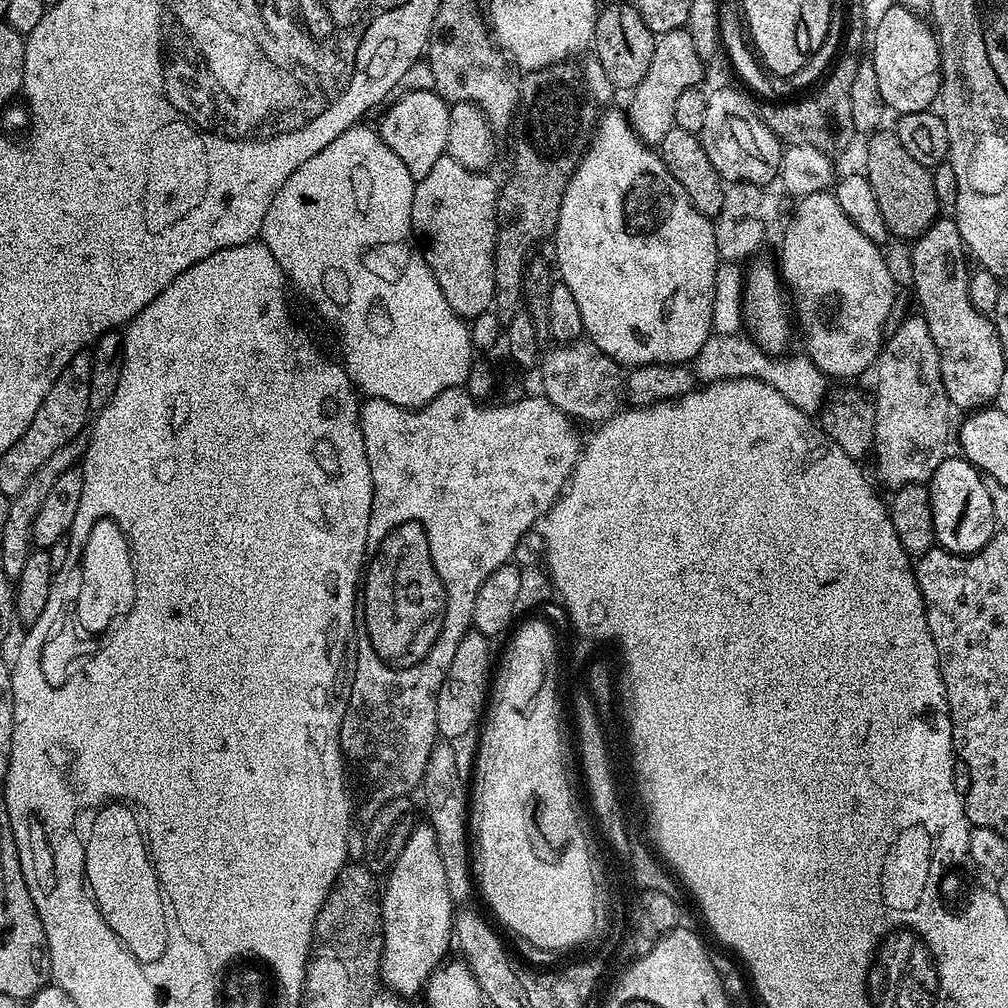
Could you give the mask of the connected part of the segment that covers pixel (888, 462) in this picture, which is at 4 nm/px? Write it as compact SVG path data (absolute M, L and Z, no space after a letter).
M913 314L894 328L885 339L880 359L874 365L876 421L871 449L874 456L876 454L877 474L892 490L907 484L927 484L950 452L950 405L946 386L942 386L938 346L934 346L934 338L930 338L930 330L919 315Z

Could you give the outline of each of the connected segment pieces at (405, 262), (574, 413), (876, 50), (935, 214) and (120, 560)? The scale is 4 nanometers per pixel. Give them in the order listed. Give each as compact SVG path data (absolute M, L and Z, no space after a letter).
M361 122L346 130L346 134L338 134L326 150L318 150L310 162L302 162L286 182L282 182L282 190L274 194L274 202L270 202L270 210L266 210L264 225L260 231L262 242L274 254L278 266L282 266L285 277L289 281L296 283L296 288L336 327L336 332L340 335L340 352L342 363L353 385L365 397L374 400L385 400L394 402L394 406L403 408L421 408L424 404L429 404L442 390L459 388L465 383L467 376L474 363L474 347L472 344L472 330L469 321L465 317L459 316L455 310L446 302L430 266L426 262L423 251L418 247L414 239L414 229L412 227L412 199L416 189L416 181L413 180L410 170L406 170L406 165L398 159L398 154L386 146L386 142L380 136L375 127L367 128L367 123Z
M587 339L573 340L571 344L557 343L549 347L539 357L539 368L540 384L544 387L541 388L543 396L567 416L577 421L589 420L592 426L599 426L621 411L624 390L621 365L602 354L602 350L598 350L598 346Z
M899 6L885 7L881 21L871 33L870 59L878 76L878 87L885 109L906 112L926 112L937 103L940 94L940 42L923 15Z
M877 130L867 137L868 153L864 156L863 171L866 173L870 186L874 186L874 194L878 198L878 207L882 210L882 218L886 218L886 226L889 233L893 237L905 236L908 242L916 239L935 222L941 215L942 205L938 194L934 194L934 182L932 181L932 173L929 169L921 166L918 162L914 162L914 158L910 158L906 146L902 146L902 142L898 142L895 131Z
M99 518L92 524L82 544L84 560L78 565L80 593L75 593L74 607L80 611L80 621L86 630L106 630L110 622L127 617L136 597L136 572L128 569L130 546L120 532L112 528L112 520Z

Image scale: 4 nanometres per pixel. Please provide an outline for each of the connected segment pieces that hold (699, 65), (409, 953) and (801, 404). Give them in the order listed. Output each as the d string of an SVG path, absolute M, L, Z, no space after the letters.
M684 28L661 32L656 36L650 70L646 70L646 78L631 89L632 101L626 107L628 124L635 130L640 143L659 146L662 138L666 138L666 130L674 127L674 106L678 102L678 94L697 87L704 76L704 68L705 61L700 59L698 50L694 50L694 42Z
M428 822L417 823L412 829L386 879L388 884L386 880L380 902L384 927L380 979L399 997L411 998L425 987L432 972L445 963L448 943L451 945L454 940L454 903L447 890L437 839Z
M747 335L708 337L706 346L698 350L698 354L690 362L690 367L697 381L711 382L714 380L733 380L734 378L754 378L766 382L766 386L774 386L786 402L798 406L798 410L816 414L824 408L828 392L829 377L825 376L807 355L773 354L763 352Z

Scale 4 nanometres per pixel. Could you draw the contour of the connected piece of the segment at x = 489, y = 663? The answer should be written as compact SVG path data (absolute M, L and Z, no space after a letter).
M469 630L462 642L458 642L458 650L454 650L450 670L446 670L446 678L436 699L436 731L445 741L456 742L459 736L466 735L475 724L477 727L485 715L490 681L494 675L492 644L493 641L481 632Z

